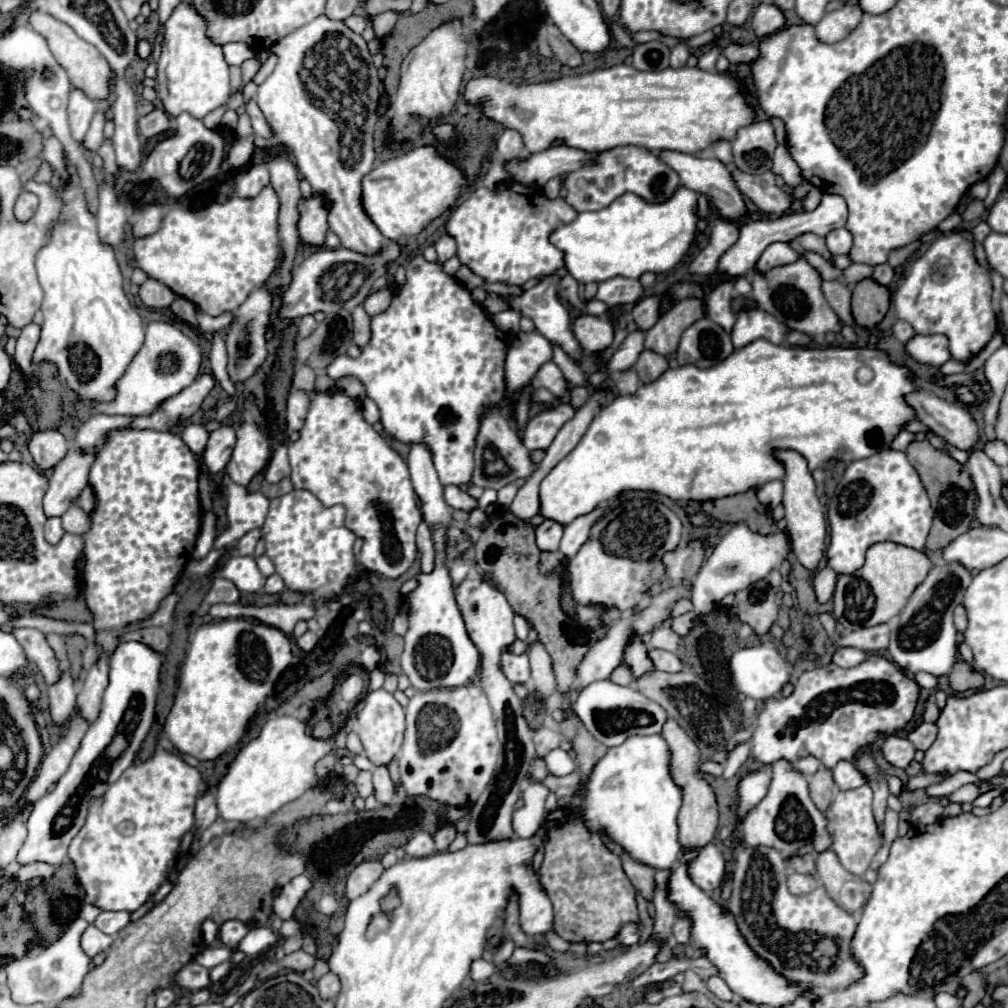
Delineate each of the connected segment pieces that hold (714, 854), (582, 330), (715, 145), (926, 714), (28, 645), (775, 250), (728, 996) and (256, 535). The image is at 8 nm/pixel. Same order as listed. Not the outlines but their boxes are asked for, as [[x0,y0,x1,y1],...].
[[688,842,726,894],[574,314,614,362],[710,140,732,164],[922,694,938,722],[14,628,58,684],[756,242,800,272],[708,976,734,1002],[238,530,262,556]]

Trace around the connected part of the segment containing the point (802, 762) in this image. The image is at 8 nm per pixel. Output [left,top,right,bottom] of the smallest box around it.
[794,756,820,774]

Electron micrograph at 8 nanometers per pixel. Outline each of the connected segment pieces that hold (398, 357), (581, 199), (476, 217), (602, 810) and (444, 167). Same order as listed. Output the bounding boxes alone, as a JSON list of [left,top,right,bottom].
[[328,254,512,486],[564,146,680,210],[446,182,576,284],[582,734,682,868],[362,146,464,242]]

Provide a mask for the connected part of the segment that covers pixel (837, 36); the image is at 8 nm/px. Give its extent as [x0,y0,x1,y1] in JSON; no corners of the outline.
[816,2,864,44]

